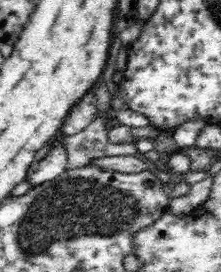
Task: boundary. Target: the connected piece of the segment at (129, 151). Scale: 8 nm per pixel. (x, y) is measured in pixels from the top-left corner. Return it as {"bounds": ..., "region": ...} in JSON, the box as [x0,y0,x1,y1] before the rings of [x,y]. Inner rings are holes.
{"bounds":[57,77,138,168],"region":[[[102,77],[94,89],[98,98],[98,113],[96,118],[82,132],[74,136],[59,137],[57,142],[67,154],[69,168],[88,166],[93,158],[103,156],[130,156],[138,154],[135,145],[130,143],[112,143],[108,130],[104,125],[109,110],[109,96]]]}

